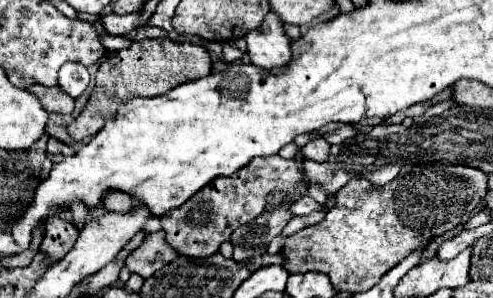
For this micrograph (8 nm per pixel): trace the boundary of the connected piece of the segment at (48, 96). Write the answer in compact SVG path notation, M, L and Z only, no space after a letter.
M29 86L29 92L35 94L39 98L39 102L43 104L43 108L47 112L57 112L57 114L71 114L73 112L73 100L63 94L59 90L59 86L53 86L53 88L47 88L47 86Z

